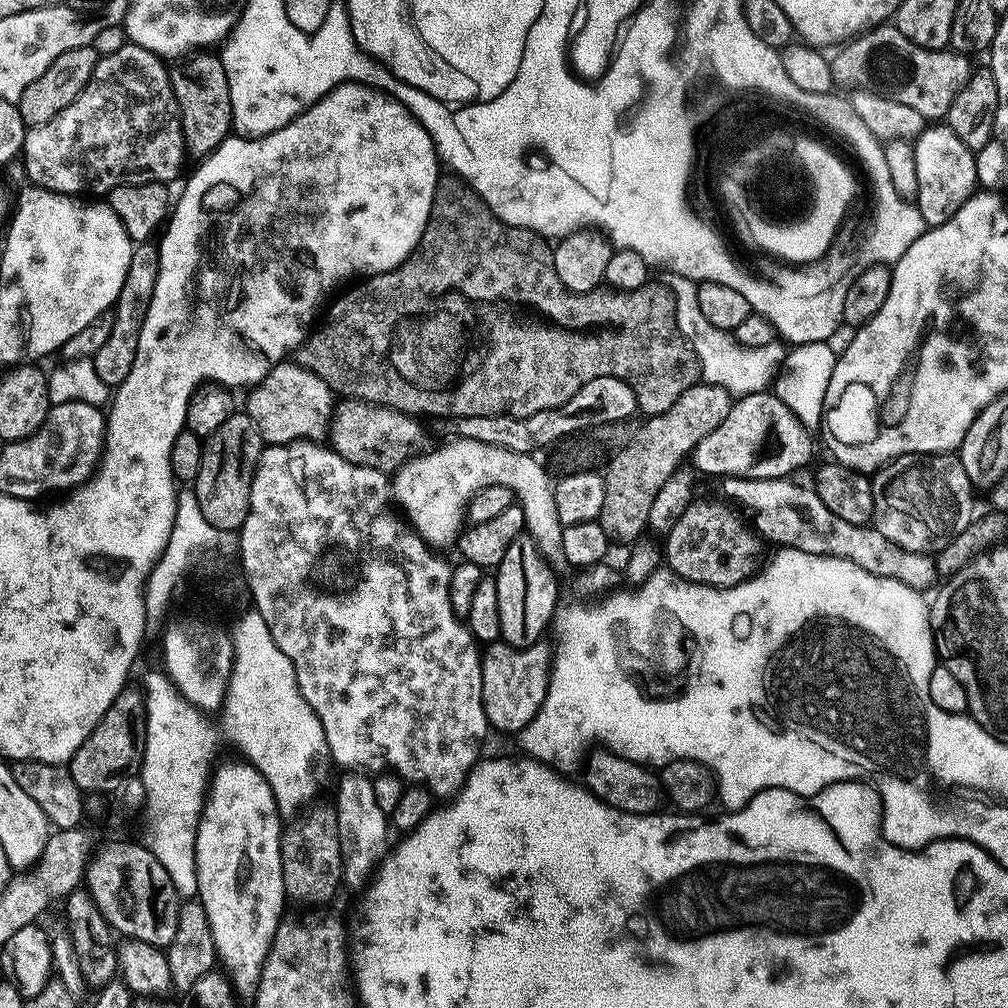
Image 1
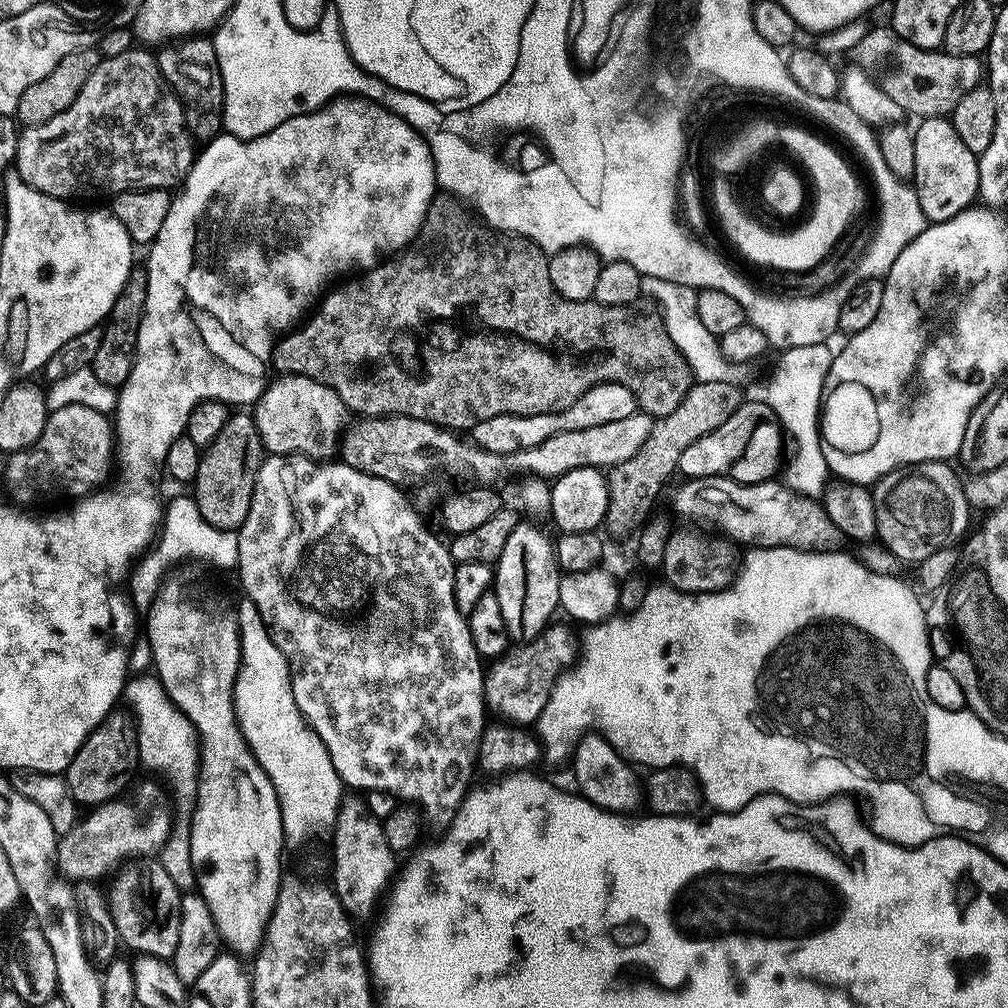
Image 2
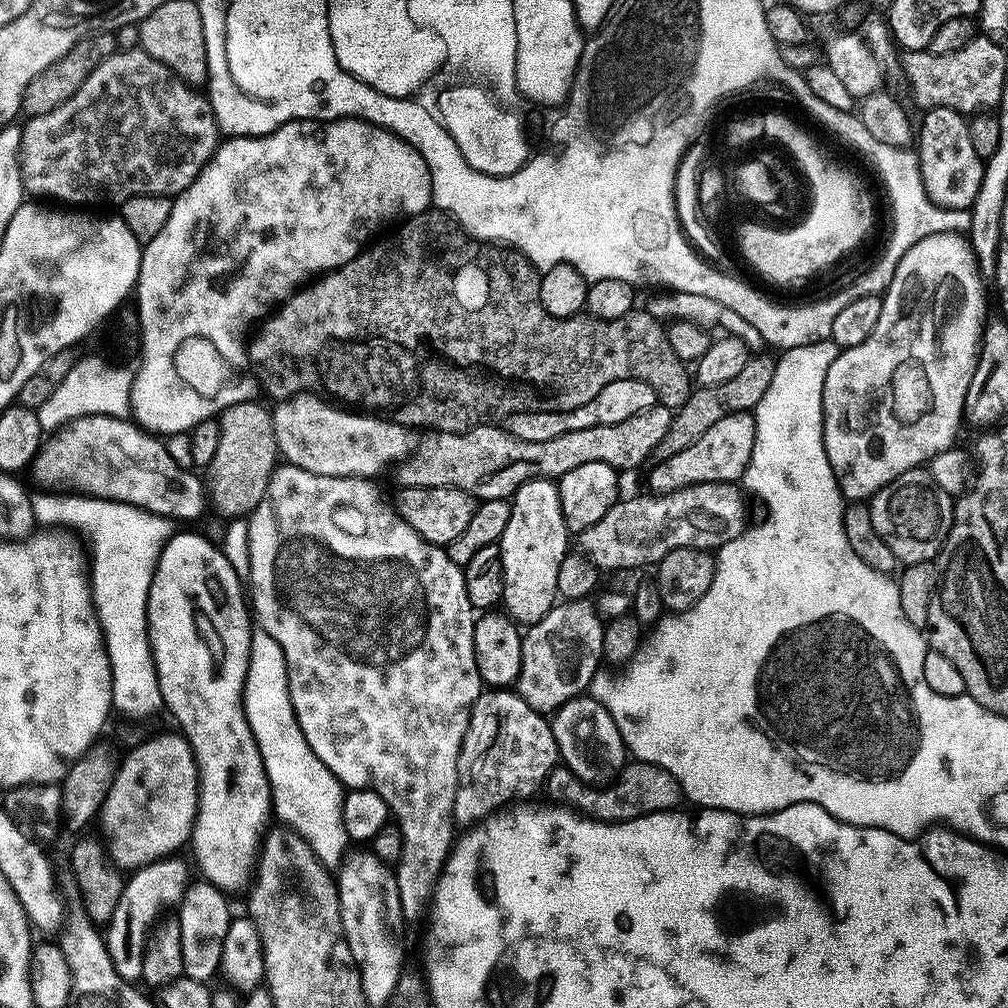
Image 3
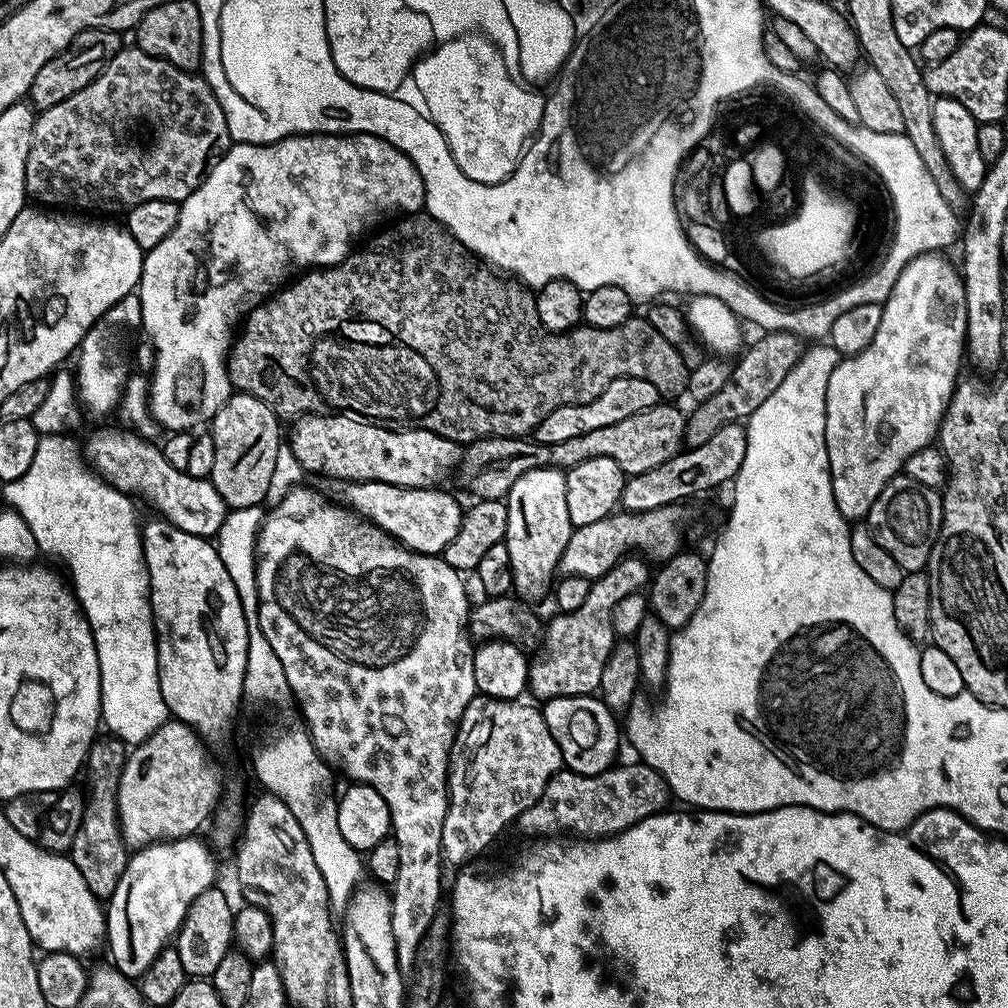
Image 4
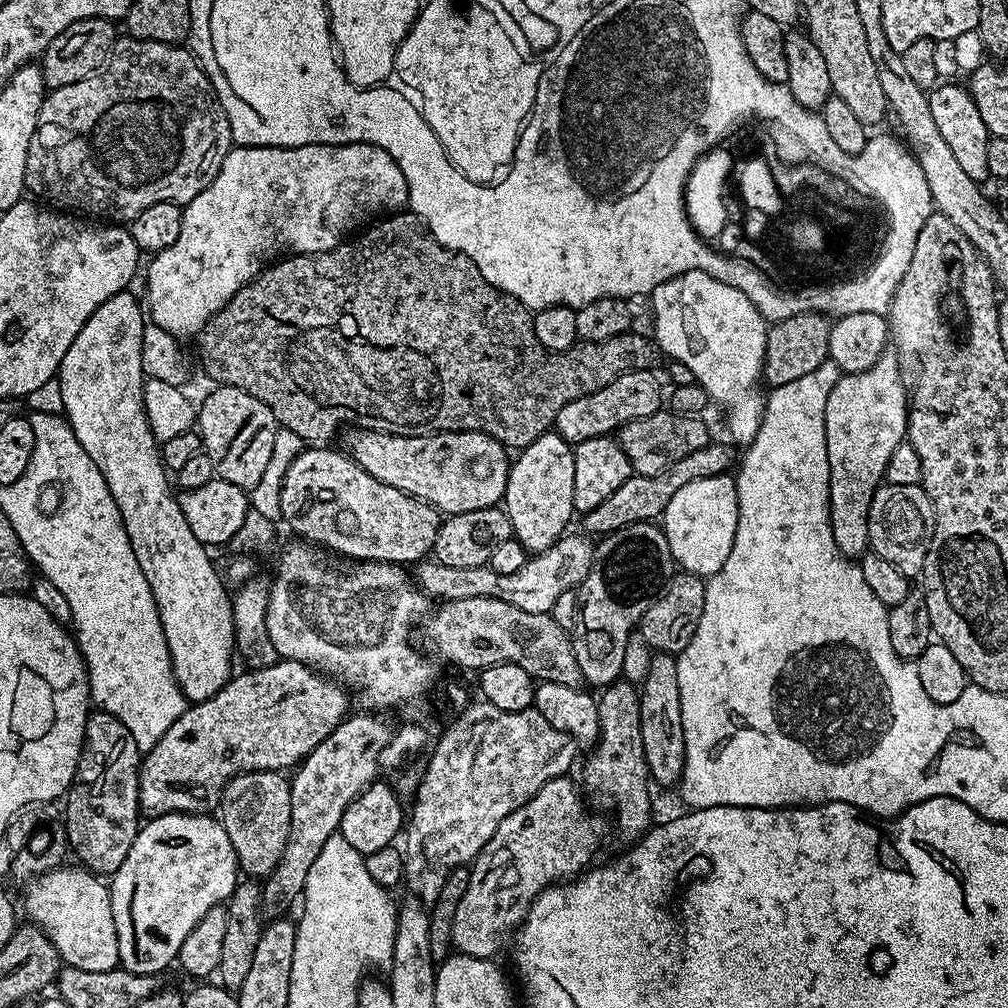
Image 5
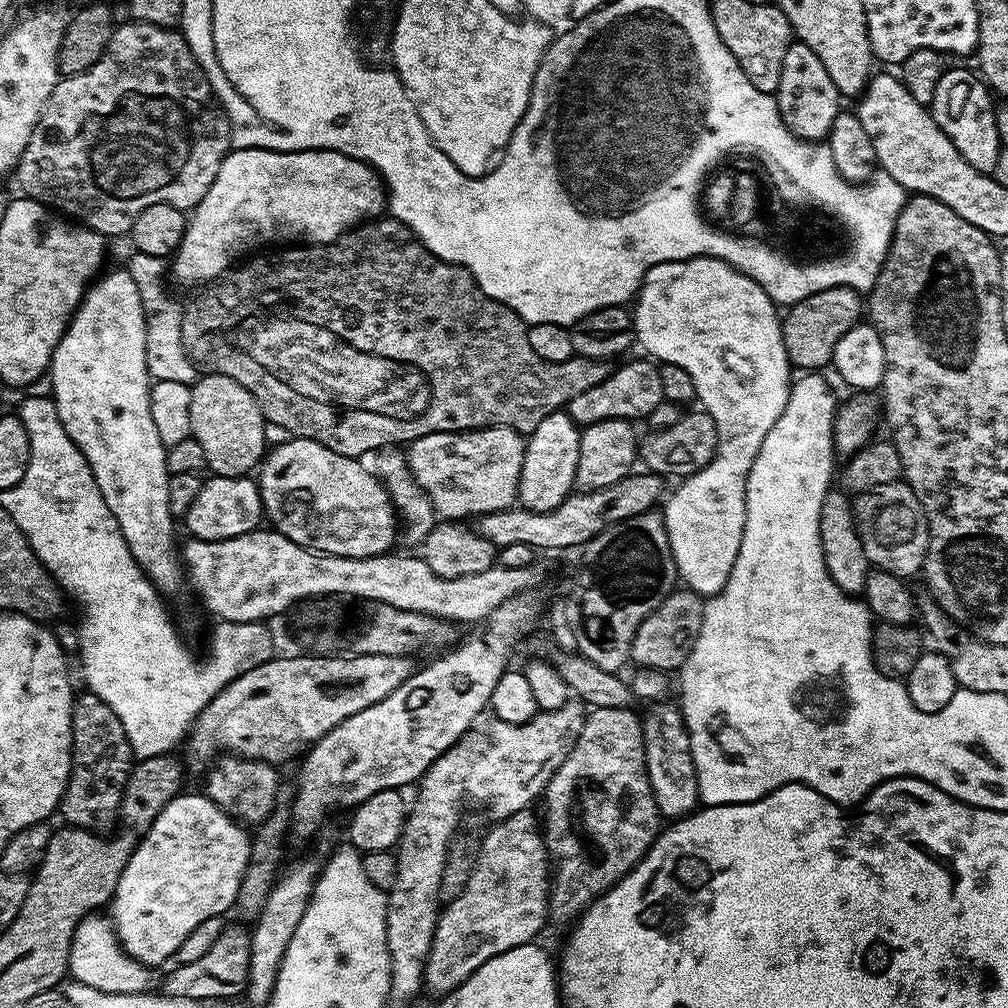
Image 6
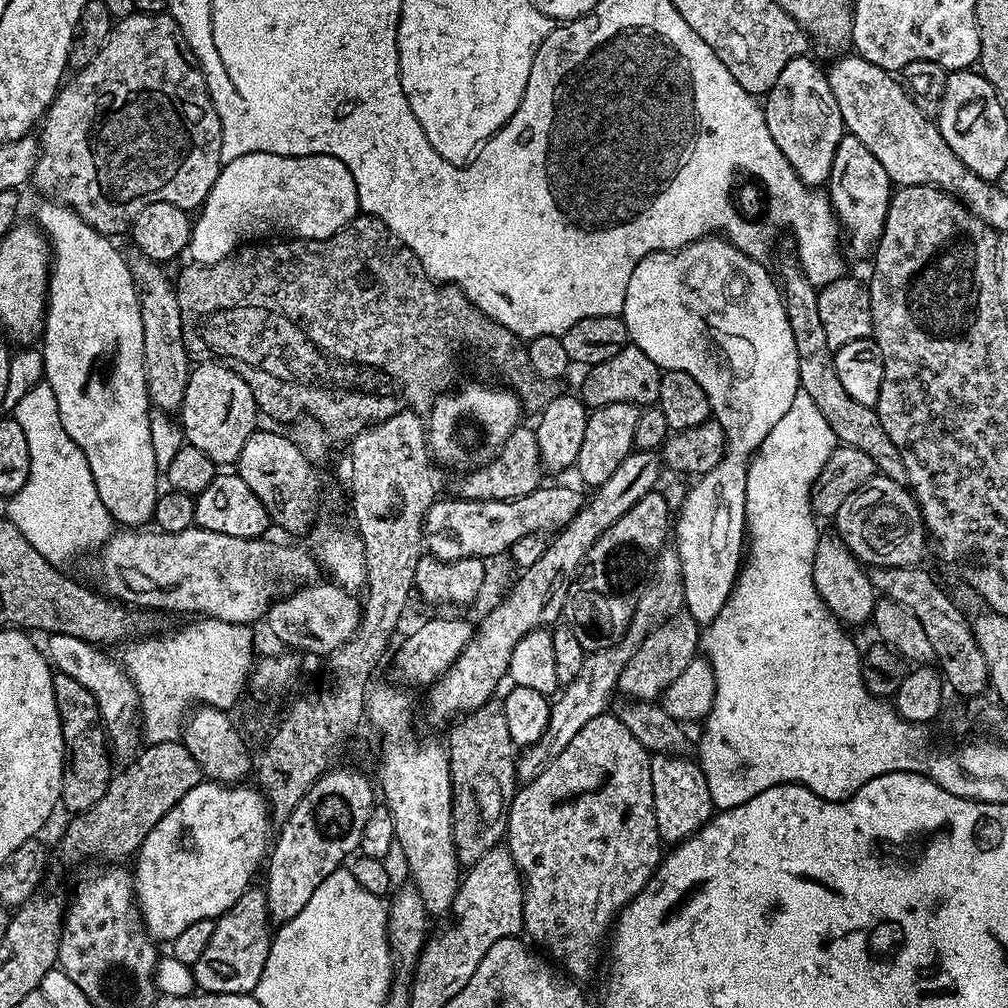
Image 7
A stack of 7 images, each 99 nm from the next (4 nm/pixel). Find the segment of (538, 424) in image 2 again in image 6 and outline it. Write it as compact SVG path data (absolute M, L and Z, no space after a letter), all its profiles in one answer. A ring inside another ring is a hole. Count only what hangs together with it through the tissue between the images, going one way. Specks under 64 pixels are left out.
M651 359L632 360L621 368L613 367L608 377L598 386L590 386L590 390L582 390L575 398L570 398L566 405L568 417L577 426L587 426L603 420L631 420L651 417L654 406L665 400L662 380L659 378L659 367Z

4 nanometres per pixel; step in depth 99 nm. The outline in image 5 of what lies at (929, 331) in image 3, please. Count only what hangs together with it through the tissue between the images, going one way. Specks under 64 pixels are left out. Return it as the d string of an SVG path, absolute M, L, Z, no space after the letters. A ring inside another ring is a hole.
M885 351L870 370L849 372L841 375L840 381L826 398L826 454L830 458L830 486L828 487L828 521L834 534L834 542L843 556L859 558L869 551L868 515L870 502L884 480L884 471L890 462L890 454L905 443L908 435L908 410L910 396L906 384L900 381L901 361L897 353Z

